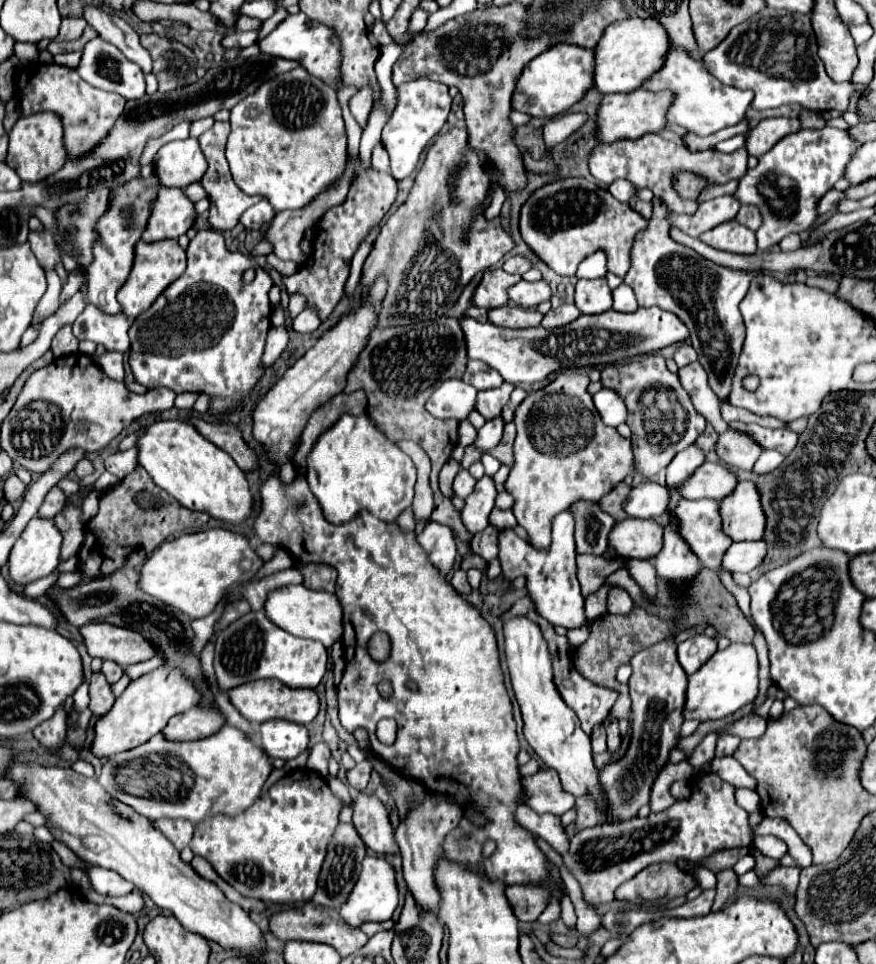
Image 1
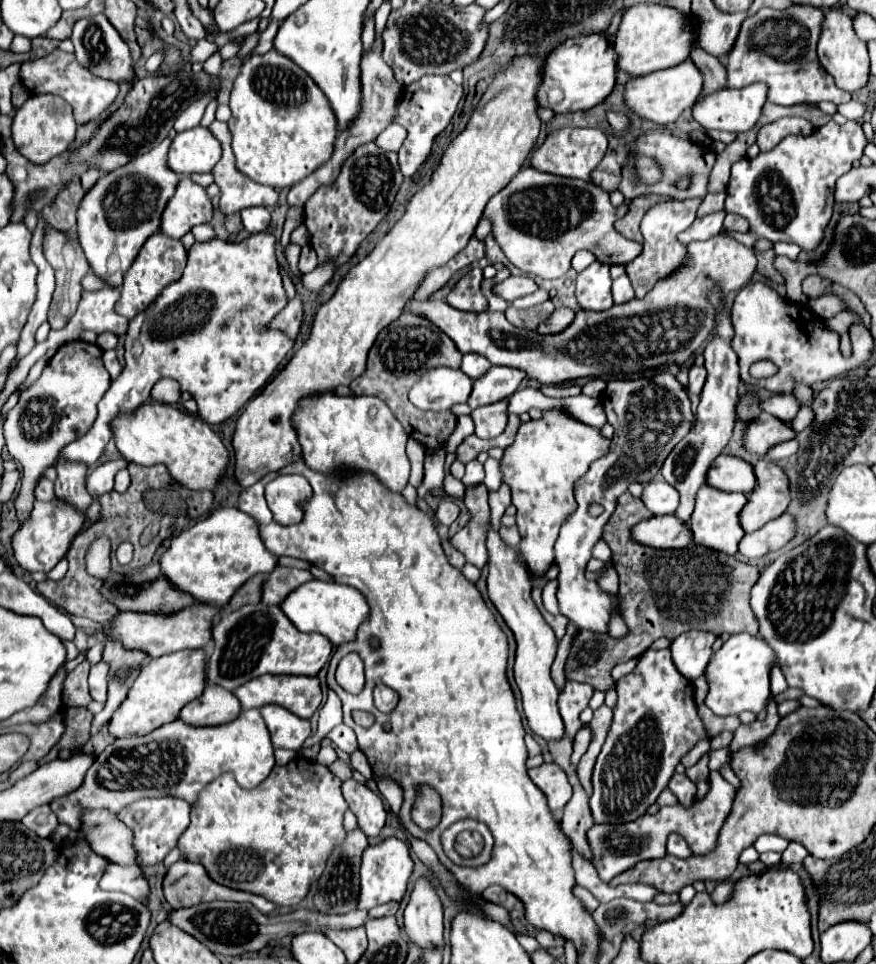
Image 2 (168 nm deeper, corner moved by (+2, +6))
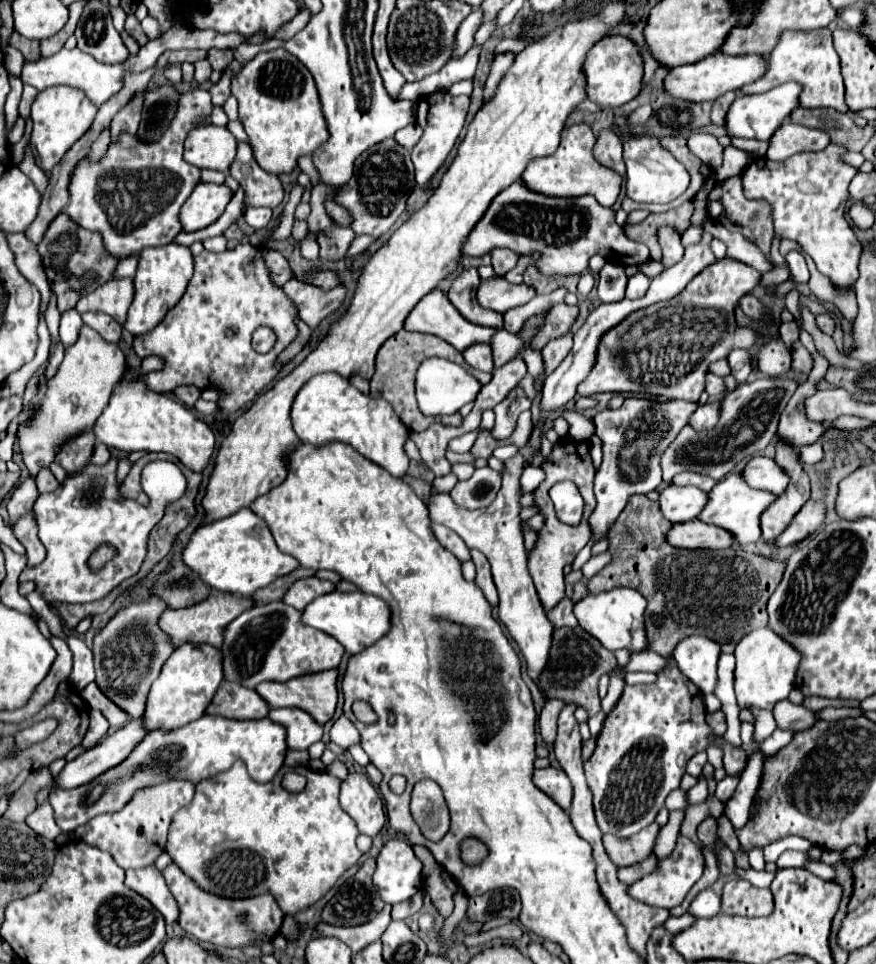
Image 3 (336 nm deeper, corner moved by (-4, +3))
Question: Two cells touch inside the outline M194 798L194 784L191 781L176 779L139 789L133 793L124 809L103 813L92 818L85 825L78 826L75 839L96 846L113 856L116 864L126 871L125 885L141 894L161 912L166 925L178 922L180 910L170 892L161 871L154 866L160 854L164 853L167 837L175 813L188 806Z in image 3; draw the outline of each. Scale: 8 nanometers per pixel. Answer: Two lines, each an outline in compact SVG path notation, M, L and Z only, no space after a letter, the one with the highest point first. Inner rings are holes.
M182 779L166 781L160 783L160 785L139 789L136 793L133 793L133 797L130 798L128 805L124 806L124 809L117 812L99 814L96 818L86 822L85 825L78 826L74 831L75 839L108 852L113 856L116 864L124 868L125 871L154 865L158 856L165 851L169 828L172 826L175 813L184 808L184 806L188 806L193 801L193 798L194 784L191 781Z
M154 865L126 870L125 885L141 894L161 912L166 925L178 922L180 910L161 871Z

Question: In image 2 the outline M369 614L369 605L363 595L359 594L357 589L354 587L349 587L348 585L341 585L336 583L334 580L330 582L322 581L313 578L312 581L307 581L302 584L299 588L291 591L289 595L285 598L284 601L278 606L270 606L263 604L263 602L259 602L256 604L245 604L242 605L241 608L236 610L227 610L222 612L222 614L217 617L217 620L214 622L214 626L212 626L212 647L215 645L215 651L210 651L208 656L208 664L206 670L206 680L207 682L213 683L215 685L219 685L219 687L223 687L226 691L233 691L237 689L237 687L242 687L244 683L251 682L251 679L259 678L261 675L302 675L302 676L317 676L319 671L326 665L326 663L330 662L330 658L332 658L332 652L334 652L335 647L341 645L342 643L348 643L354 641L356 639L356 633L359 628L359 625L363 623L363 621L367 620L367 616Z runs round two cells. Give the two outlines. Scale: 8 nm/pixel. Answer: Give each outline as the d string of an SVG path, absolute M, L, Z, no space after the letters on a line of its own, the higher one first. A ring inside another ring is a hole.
M315 578L291 591L278 607L299 631L320 633L335 647L354 641L359 625L367 620L369 614L365 597L354 587L341 585L334 580L326 582Z
M263 602L222 612L212 626L214 645L213 655L210 651L208 656L206 680L231 692L266 674L316 677L335 650L324 635L299 631L280 607Z

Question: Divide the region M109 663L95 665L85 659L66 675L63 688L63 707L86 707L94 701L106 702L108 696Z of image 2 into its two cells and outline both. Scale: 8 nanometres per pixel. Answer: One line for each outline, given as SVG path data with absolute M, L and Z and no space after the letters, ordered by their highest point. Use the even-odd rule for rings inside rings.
M85 659L66 675L63 688L63 707L86 707L93 702L88 678L91 664Z
M100 661L90 667L88 684L91 698L99 703L106 702L108 696L109 663Z

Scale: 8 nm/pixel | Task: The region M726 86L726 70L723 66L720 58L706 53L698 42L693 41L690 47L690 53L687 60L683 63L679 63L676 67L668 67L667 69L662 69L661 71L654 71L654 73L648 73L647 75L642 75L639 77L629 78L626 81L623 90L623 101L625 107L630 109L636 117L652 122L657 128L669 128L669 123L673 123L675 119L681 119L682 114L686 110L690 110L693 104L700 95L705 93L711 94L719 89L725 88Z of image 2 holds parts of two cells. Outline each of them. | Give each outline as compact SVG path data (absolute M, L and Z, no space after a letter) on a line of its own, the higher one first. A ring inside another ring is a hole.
M693 41L688 58L702 72L703 90L711 94L726 86L726 70L720 58L706 53L698 42Z
M689 58L676 67L668 67L639 77L629 78L623 90L625 107L636 117L652 122L657 128L669 128L669 123L681 119L686 110L690 110L700 95L703 95L703 77Z

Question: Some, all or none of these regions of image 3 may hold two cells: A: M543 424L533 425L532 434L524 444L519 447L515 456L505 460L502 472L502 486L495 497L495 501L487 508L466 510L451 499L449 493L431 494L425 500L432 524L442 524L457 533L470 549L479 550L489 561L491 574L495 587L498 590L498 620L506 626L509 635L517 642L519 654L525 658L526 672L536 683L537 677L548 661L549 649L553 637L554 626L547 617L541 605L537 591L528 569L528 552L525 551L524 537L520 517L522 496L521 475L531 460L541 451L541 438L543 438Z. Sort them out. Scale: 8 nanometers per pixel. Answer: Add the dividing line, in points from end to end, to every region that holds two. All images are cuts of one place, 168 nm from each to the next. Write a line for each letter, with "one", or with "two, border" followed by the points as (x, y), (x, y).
A: one

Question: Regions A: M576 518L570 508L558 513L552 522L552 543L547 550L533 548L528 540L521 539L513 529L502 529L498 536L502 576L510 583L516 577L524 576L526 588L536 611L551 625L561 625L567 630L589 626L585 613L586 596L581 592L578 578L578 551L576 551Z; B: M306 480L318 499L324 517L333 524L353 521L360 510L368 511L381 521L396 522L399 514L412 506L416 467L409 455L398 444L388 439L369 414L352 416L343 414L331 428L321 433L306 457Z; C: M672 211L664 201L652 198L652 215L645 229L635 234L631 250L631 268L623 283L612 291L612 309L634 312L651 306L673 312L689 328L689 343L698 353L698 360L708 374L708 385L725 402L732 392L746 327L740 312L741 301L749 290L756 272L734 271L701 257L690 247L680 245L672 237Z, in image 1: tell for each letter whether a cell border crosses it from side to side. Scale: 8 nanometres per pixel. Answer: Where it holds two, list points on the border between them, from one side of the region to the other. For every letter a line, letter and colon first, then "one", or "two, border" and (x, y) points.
A: one
B: one
C: two, border (624, 281), (634, 293), (638, 307)

